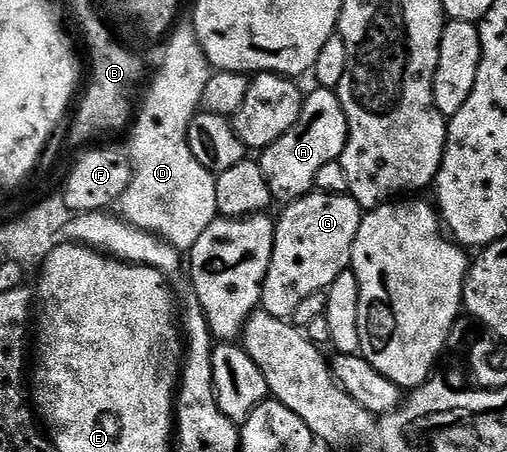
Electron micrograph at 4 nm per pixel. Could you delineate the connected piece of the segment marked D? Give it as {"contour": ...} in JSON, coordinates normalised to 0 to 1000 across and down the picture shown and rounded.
{"contour":[[[381,51],[357,53],[333,73],[320,144],[296,197],[294,186],[286,197],[260,268],[252,343],[264,367],[264,392],[252,420],[233,440],[229,460],[239,485],[302,522],[320,524],[367,562],[432,476],[424,383],[394,367],[387,341],[379,341],[379,323],[371,323],[371,279],[398,239],[418,153]]]}

